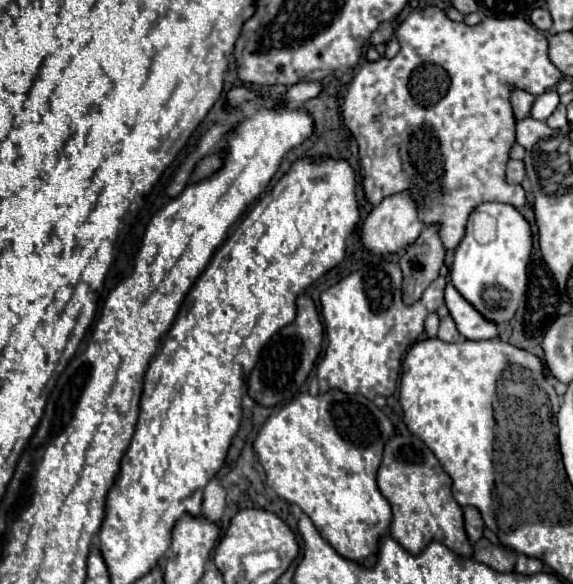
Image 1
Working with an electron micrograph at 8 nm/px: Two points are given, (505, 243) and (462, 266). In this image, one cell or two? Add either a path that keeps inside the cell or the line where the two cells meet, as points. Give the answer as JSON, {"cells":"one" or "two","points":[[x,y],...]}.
{"cells":"one","points":[[482,250]]}

